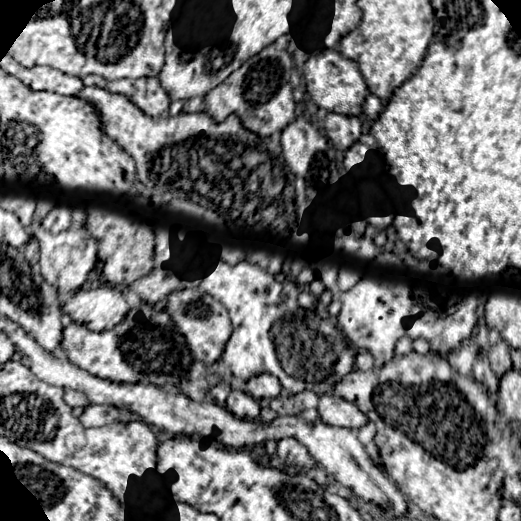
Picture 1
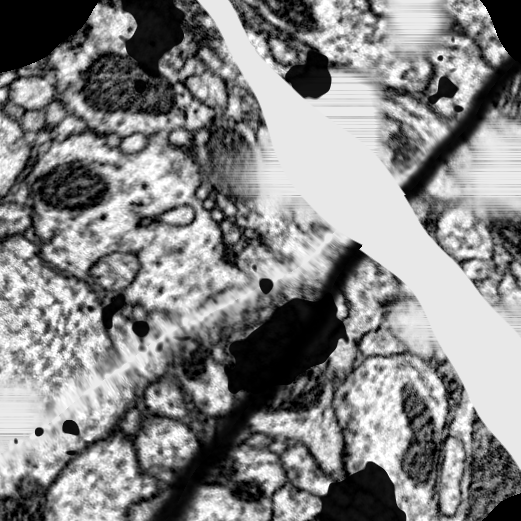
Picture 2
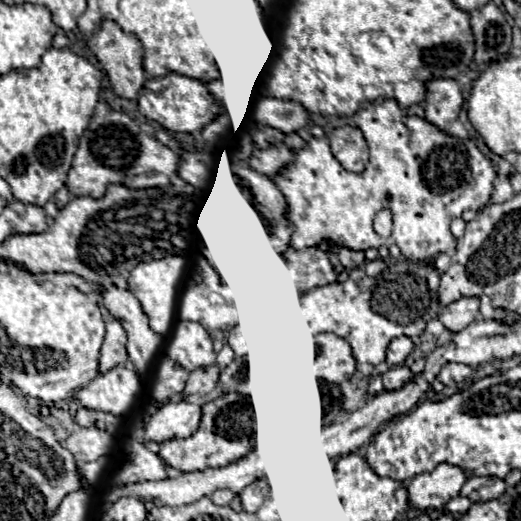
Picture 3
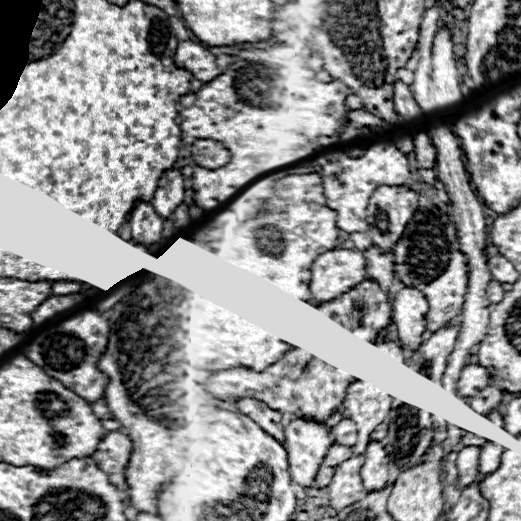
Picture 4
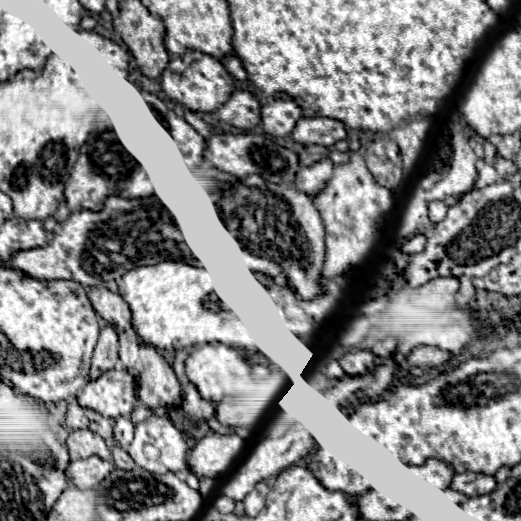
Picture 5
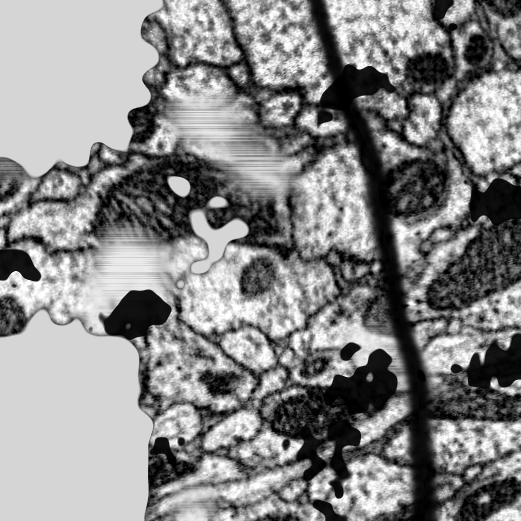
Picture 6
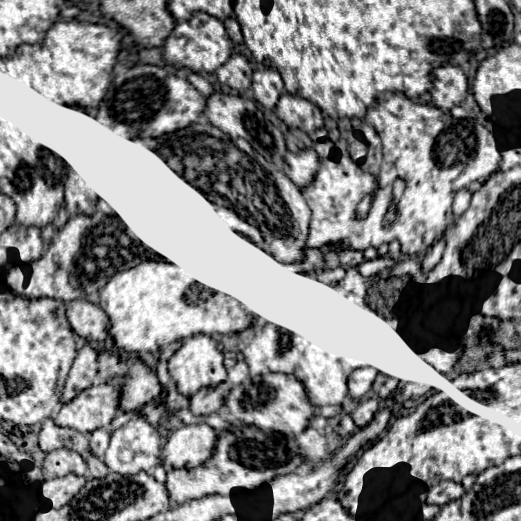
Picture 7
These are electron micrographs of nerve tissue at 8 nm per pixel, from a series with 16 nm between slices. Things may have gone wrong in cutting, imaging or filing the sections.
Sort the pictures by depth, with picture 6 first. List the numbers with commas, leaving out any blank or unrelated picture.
6, 4, 1, 3, 2, 5, 7

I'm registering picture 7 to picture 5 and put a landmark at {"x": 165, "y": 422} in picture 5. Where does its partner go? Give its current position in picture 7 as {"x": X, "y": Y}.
{"x": 142, "y": 423}

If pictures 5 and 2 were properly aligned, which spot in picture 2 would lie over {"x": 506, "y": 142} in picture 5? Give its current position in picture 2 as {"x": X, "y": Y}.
{"x": 29, "y": 126}

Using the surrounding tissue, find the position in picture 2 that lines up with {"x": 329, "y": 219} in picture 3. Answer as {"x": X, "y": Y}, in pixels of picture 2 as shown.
{"x": 201, "y": 264}

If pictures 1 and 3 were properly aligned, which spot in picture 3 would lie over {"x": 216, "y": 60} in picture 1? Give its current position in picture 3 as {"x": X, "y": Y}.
{"x": 49, "y": 154}

